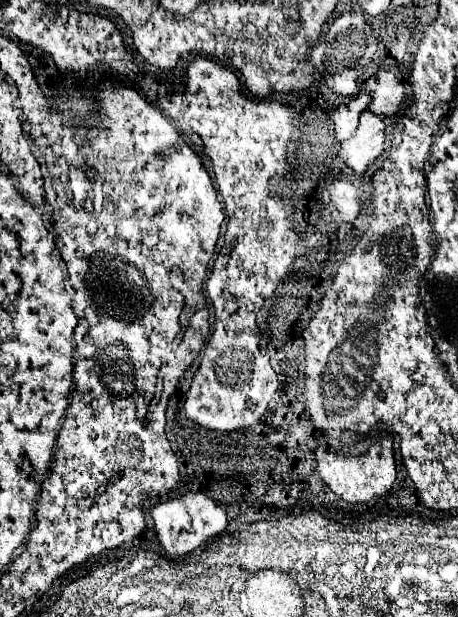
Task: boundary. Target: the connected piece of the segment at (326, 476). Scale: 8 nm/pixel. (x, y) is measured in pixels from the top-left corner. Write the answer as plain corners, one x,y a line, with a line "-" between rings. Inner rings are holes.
385,436
381,442
375,442
363,456
347,456
347,454
335,454
329,450
315,450
317,458
317,472
321,480
339,496
349,503
366,503
374,497
385,495
385,490
393,486
397,480
395,470
395,456
393,456
393,438

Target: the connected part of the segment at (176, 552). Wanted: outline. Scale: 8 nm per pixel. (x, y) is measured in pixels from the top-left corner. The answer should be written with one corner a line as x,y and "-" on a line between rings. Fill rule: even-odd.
185,494
173,500
167,500
163,504
157,504
151,510
151,516
155,520
155,530
161,546
169,556
183,556
187,552
193,552
197,546
207,542
209,538
221,534
227,526
225,508
205,494

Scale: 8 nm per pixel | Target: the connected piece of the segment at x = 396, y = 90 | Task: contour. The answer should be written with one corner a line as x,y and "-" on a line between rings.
379,70
363,84
363,90
371,96
367,108
377,116
393,116
405,100
405,86
399,70

